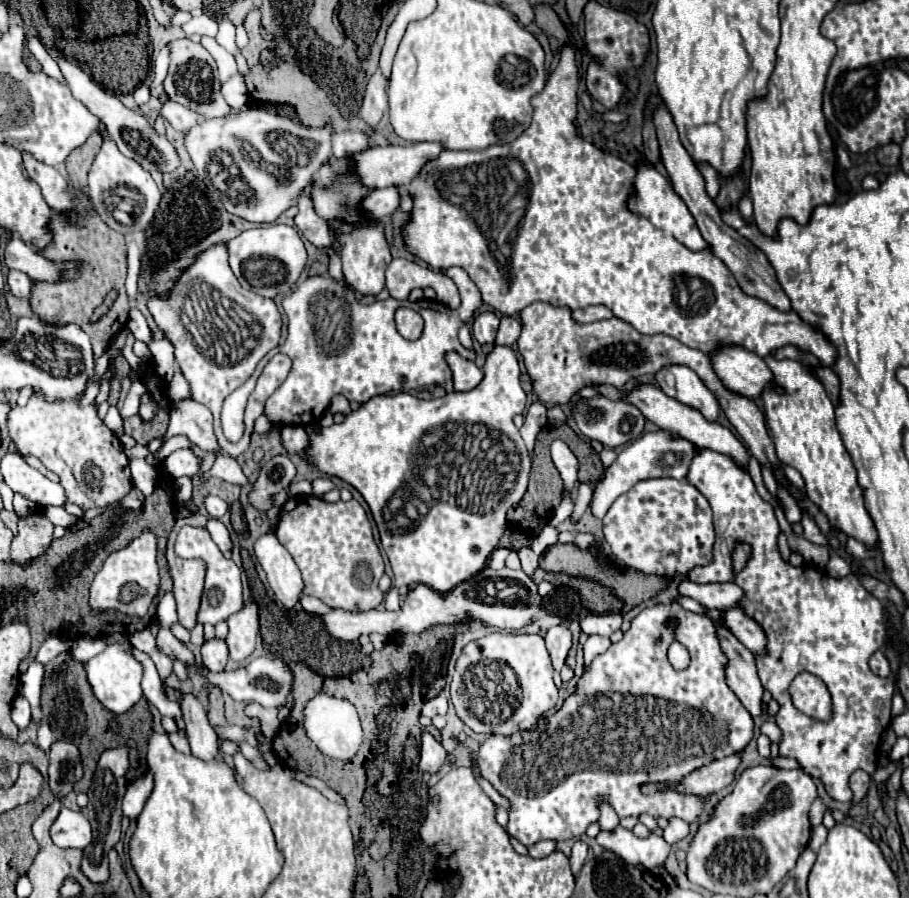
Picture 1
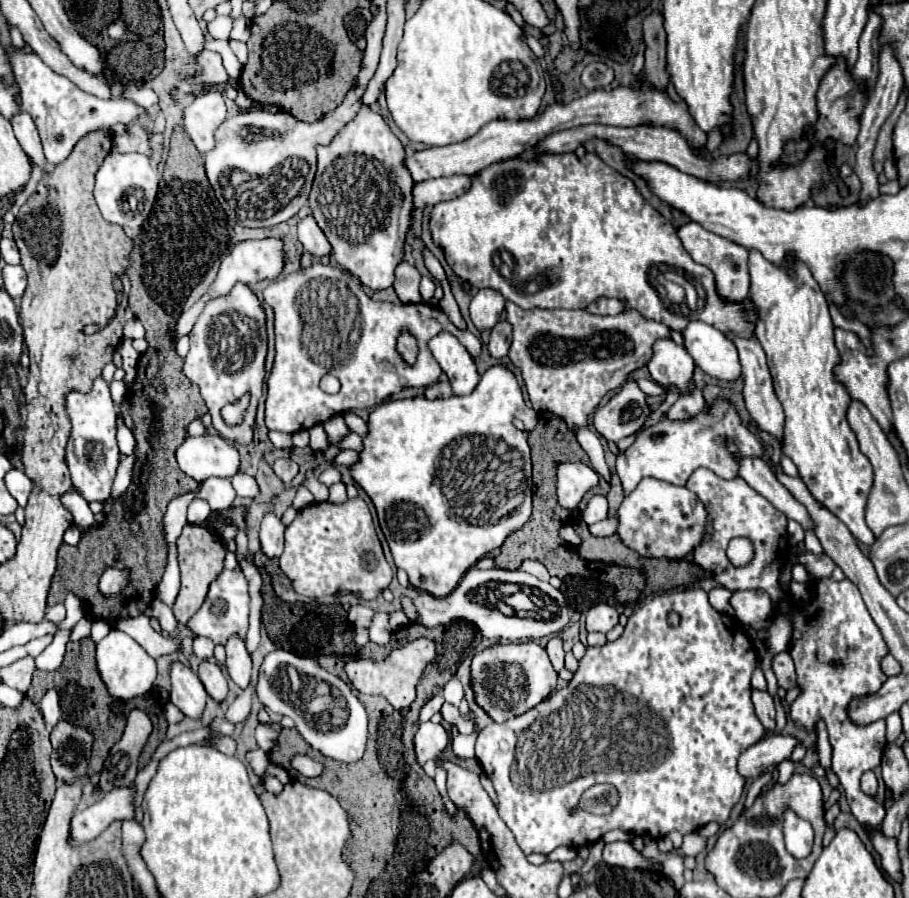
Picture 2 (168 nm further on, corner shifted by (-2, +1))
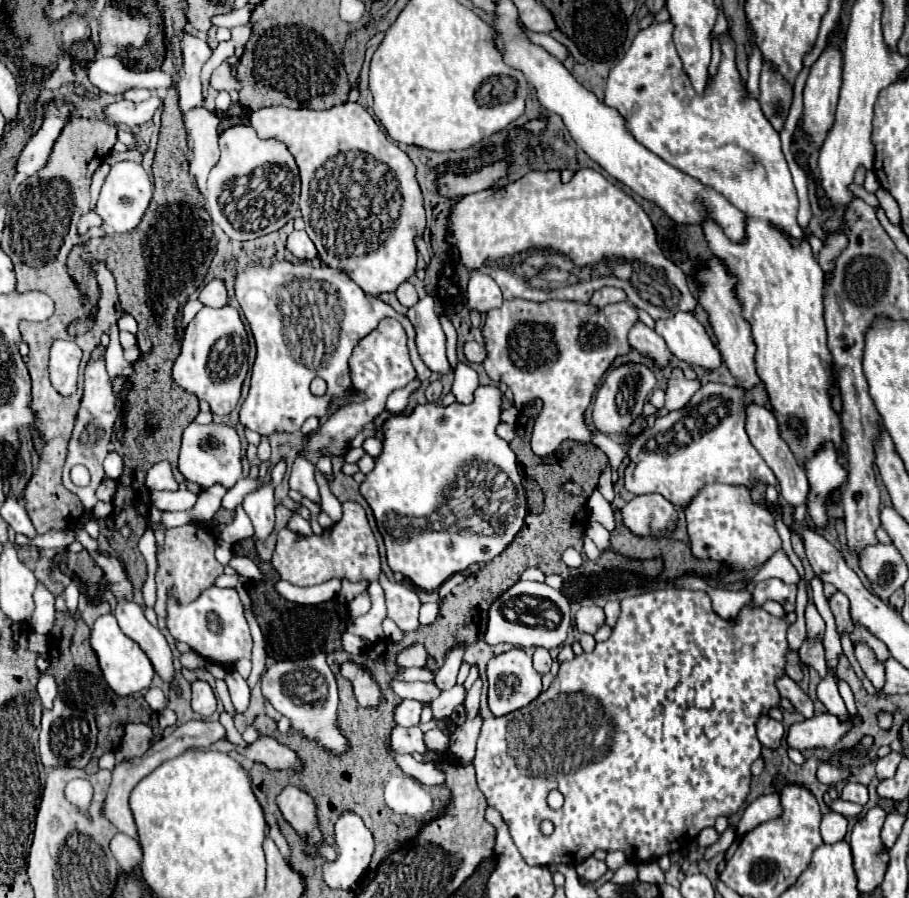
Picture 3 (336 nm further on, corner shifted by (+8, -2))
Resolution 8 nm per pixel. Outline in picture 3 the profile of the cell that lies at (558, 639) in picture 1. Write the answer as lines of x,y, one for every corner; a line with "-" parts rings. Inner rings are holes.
537,647
535,653
533,653
533,667
535,667
541,675
545,675
545,673
549,673
551,663
553,663
553,659
551,659
549,651
543,649
543,647

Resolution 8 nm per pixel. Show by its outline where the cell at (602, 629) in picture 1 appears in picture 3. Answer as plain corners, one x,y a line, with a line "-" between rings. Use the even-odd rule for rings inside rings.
583,604
575,615
575,621
581,633
595,635
595,631
605,623
605,615
603,615
603,609
596,604

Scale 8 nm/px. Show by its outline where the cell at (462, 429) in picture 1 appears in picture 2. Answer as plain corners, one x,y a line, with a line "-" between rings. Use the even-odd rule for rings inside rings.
493,366
467,396
391,400
371,412
369,434
363,440
365,448
351,474
377,508
395,566
407,572
415,588
439,598
449,596
479,558
499,548
511,532
529,520
533,494
529,444
527,436
513,426
515,412
521,406
525,402
513,372
503,366

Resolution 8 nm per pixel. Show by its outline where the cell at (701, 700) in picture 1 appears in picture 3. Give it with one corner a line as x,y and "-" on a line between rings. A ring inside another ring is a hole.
659,586
637,596
628,597
621,601
621,615
613,633
607,641
597,643
591,653
583,653
573,657
567,663
561,663
557,677
551,687
543,691
535,701
527,707
517,709
503,717
485,719
481,725
481,733
477,739
477,753
473,759
477,771
477,783
481,793
485,795
489,807
497,809
503,821
509,827
509,833
525,859
527,865
549,865
549,863
565,863
575,865
581,853
581,861
591,857
595,849
605,851
623,851
629,863
643,863
657,859
665,853
675,853
689,845
705,827
713,827
719,815
733,815
745,801
751,783
751,763
761,755
761,743
755,735
755,721
759,715
765,715
769,707
777,707
779,691
775,687
775,679
783,675
785,653
787,653
787,623
769,615
765,609
747,609
735,619
721,619
711,609
711,599
703,591
693,589
676,589
-
557,789
565,797
565,805
555,811
547,805
549,793
-
551,819
555,831
551,835
541,833
541,821

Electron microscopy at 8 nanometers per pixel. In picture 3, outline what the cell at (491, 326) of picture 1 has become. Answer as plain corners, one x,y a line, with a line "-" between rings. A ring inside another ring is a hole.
473,271
471,279
469,279
469,289
467,289
469,311
477,311
483,315
483,313
499,307
501,303
503,303
503,297
501,297
499,285
489,275

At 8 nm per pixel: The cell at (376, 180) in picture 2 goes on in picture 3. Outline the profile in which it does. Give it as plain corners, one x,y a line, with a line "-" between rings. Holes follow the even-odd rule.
343,103
325,111
313,111
313,109
289,109
289,107
265,107
259,111
251,113
251,125
257,129
259,137
269,139
275,137
279,141
283,141
289,151
293,153
299,173
301,173
301,213
303,213
303,221
305,221
305,231
311,237
311,241
315,243
319,257
333,269
341,269
345,271
367,295
379,295
379,293
391,293
395,291
403,281
407,281
413,273
415,273
415,265
417,265
417,249
413,243
413,237
417,231
425,229
425,209
423,209
423,199
421,199
421,191
419,185
415,181
415,167
411,163
411,159
407,157
407,153
403,153
393,141
387,139
387,135
381,131
381,127
373,121
373,117
367,113
365,107
361,107
359,103

